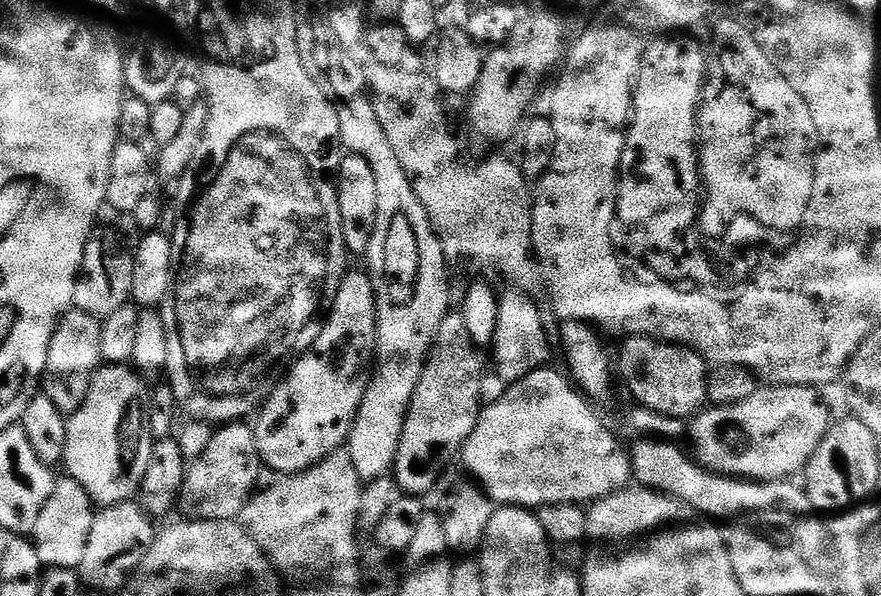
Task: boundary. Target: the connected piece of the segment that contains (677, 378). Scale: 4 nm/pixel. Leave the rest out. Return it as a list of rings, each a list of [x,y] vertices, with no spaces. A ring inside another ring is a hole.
[[[629,336],[620,348],[618,376],[624,379],[626,387],[632,391],[636,402],[643,408],[654,410],[663,416],[673,418],[691,418],[708,404],[708,374],[710,365],[704,357],[699,356],[692,348],[682,344],[669,344],[667,340],[653,340],[651,336]]]

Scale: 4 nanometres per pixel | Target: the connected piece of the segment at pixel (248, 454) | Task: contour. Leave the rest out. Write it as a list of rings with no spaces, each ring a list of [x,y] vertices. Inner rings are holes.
[[[231,416],[225,420],[218,420],[212,424],[207,444],[200,449],[199,454],[194,454],[187,461],[186,471],[182,476],[182,488],[191,499],[194,500],[222,500],[225,502],[235,501],[238,494],[242,494],[244,487],[254,478],[257,471],[256,460],[261,459],[260,447],[258,446],[258,434],[256,425],[248,416]]]

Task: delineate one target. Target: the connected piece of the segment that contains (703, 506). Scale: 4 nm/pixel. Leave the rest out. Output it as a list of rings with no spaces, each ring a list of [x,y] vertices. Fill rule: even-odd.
[[[640,438],[636,445],[631,445],[632,470],[635,479],[641,485],[663,490],[682,500],[687,500],[699,513],[710,518],[717,518],[725,512],[728,516],[744,516],[747,512],[796,512],[808,504],[808,493],[803,483],[792,478],[777,478],[775,480],[758,480],[733,474],[725,474],[705,466],[699,459],[687,456],[682,449],[668,438]]]

